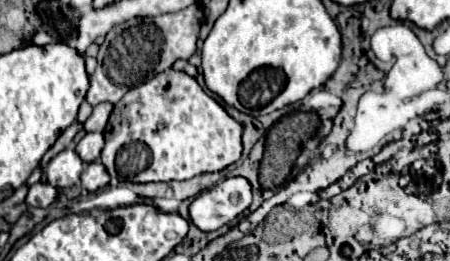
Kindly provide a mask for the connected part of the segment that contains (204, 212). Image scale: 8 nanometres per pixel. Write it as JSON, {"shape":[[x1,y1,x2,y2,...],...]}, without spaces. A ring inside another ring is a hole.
{"shape":[[243,177,219,181,213,189,199,193,189,205,189,217,201,231,217,231,251,205,251,185]]}

